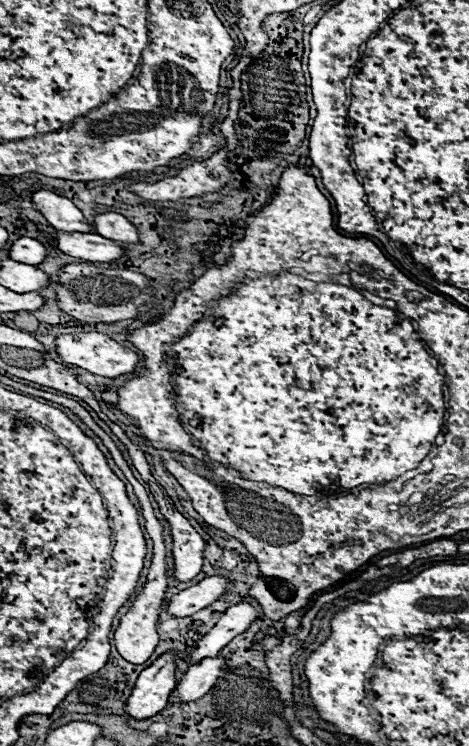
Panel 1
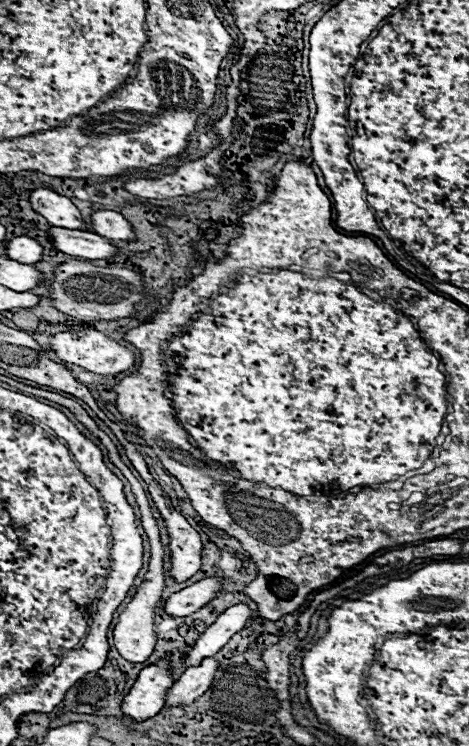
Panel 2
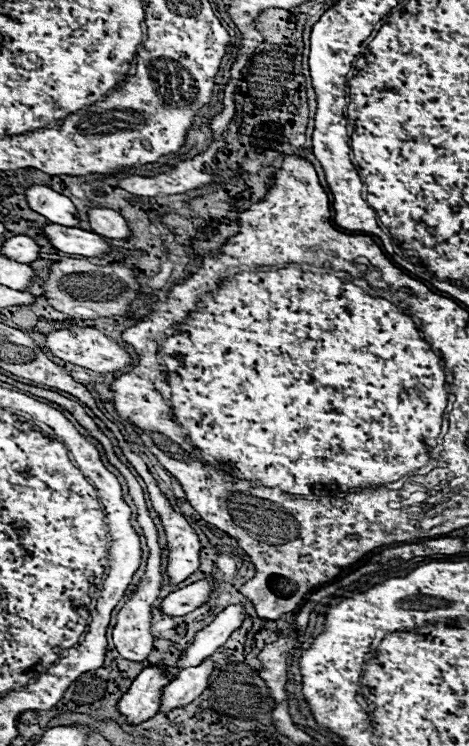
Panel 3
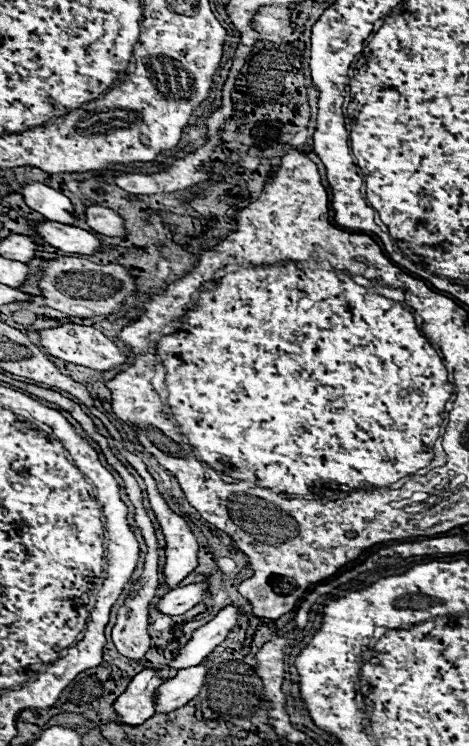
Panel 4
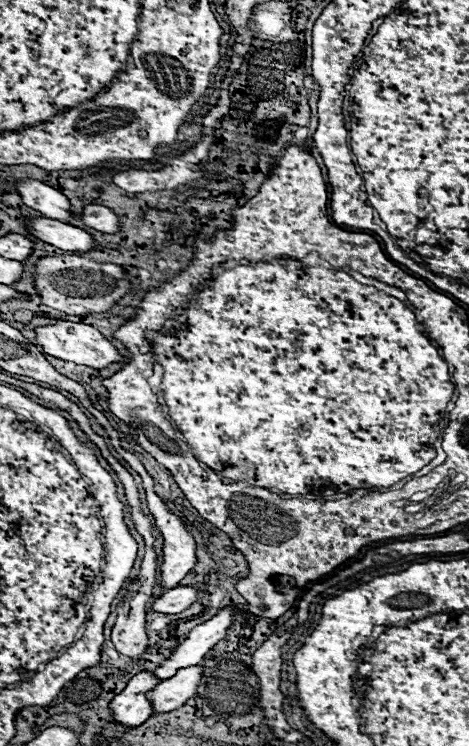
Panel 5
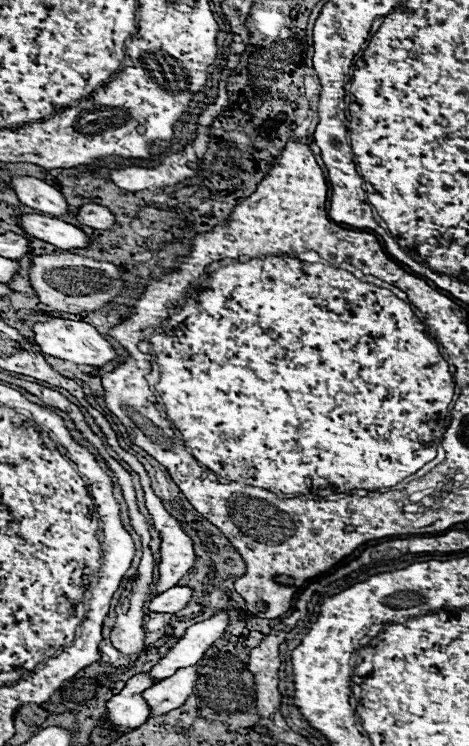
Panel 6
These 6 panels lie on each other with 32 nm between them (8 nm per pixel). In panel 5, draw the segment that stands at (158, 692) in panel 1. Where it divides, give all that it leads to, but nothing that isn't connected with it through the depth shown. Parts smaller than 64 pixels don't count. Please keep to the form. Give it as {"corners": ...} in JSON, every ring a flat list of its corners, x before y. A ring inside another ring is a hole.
{"corners":[[140,672,132,676,124,692,114,696,114,700,110,702,114,722,126,728,144,724,152,716,152,706,146,700,146,692,152,690,158,682,160,680,154,678,152,672]]}

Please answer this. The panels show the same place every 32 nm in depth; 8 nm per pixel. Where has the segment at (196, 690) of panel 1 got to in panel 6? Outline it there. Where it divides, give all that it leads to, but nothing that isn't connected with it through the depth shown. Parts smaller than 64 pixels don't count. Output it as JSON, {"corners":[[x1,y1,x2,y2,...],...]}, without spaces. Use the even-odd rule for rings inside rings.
{"corners":[[190,666,190,668,180,668,174,676,146,688,142,696,150,706,150,716,160,716,182,706,184,700,192,694,196,678,198,678,196,668]]}

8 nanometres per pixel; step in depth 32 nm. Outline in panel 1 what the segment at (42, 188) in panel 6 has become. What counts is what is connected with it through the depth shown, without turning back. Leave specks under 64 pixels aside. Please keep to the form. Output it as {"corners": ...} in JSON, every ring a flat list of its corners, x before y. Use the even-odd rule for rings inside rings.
{"corners":[[38,190,32,194,32,204,38,212,44,214,44,218,50,222,50,226,66,232,96,232,92,224,88,224,82,216,82,212,72,204,72,200,58,196,48,190]]}

